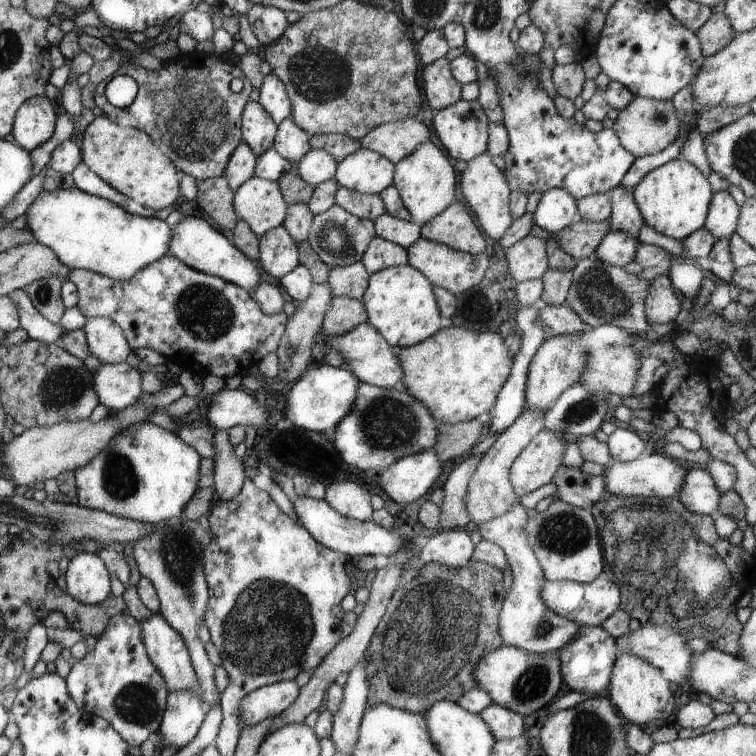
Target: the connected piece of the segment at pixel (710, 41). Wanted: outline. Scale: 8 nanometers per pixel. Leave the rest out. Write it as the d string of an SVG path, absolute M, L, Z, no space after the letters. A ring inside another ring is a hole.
M723 13L712 14L711 19L695 32L699 36L706 58L720 53L720 50L730 45L736 38L735 28L731 26L731 20Z

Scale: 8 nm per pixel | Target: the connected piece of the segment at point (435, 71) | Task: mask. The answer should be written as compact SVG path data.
M445 57L424 68L424 91L433 112L444 110L460 100L460 83L451 73L451 62Z

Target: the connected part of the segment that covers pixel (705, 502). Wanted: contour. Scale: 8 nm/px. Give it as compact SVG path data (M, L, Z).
M691 469L678 499L695 514L713 516L718 510L722 493L707 469Z

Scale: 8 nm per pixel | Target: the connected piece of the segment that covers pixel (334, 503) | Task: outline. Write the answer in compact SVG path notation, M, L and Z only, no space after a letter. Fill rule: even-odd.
M336 482L326 487L326 502L341 516L367 522L372 518L370 492L356 482Z

